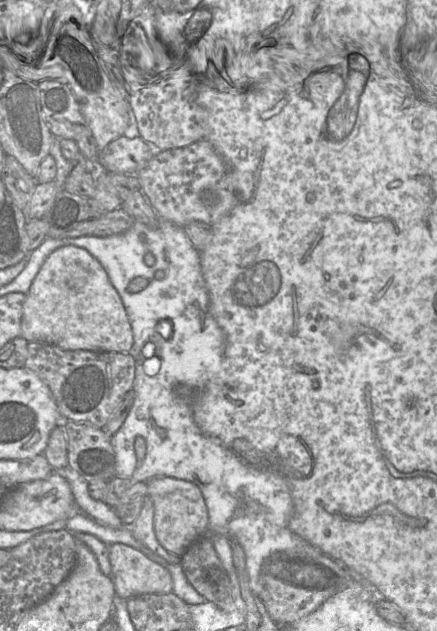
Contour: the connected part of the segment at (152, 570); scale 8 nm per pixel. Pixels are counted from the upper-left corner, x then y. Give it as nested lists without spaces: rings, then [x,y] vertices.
[[[115,543],[108,546],[108,553],[117,596],[127,600],[142,594],[172,592],[173,580],[167,568],[140,551]]]

